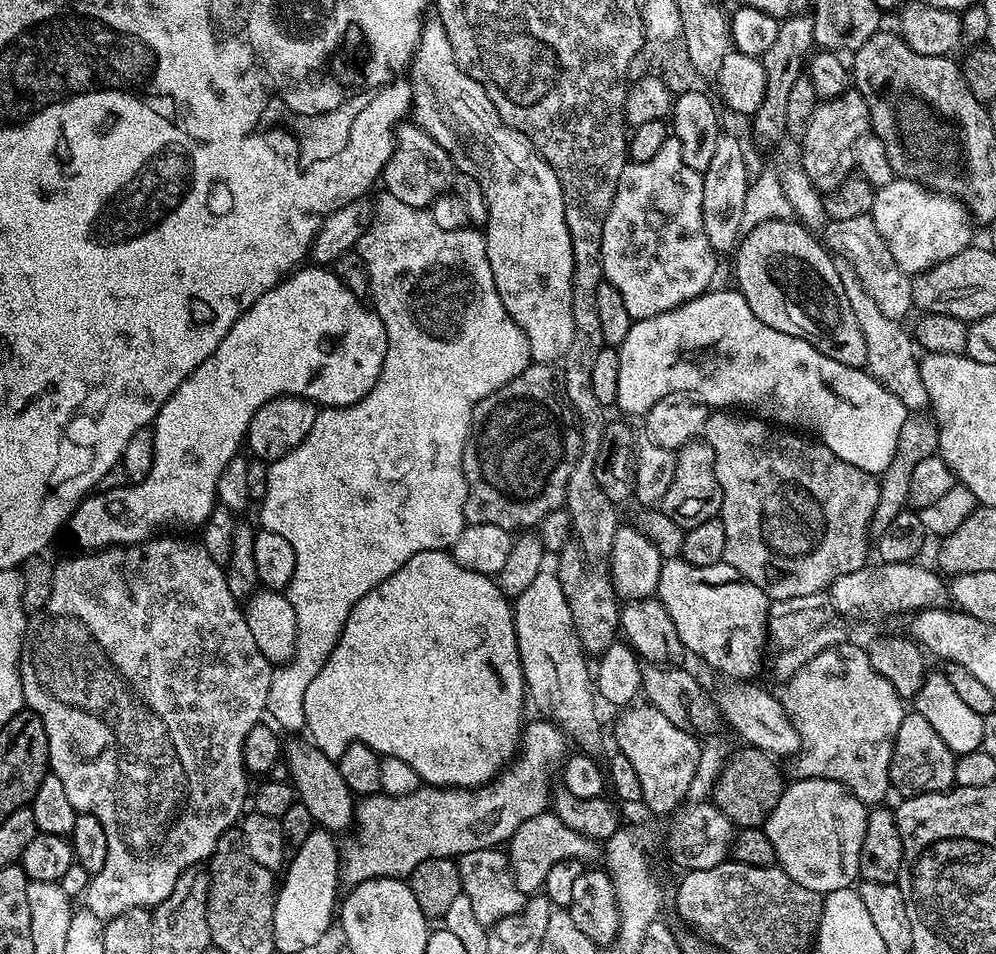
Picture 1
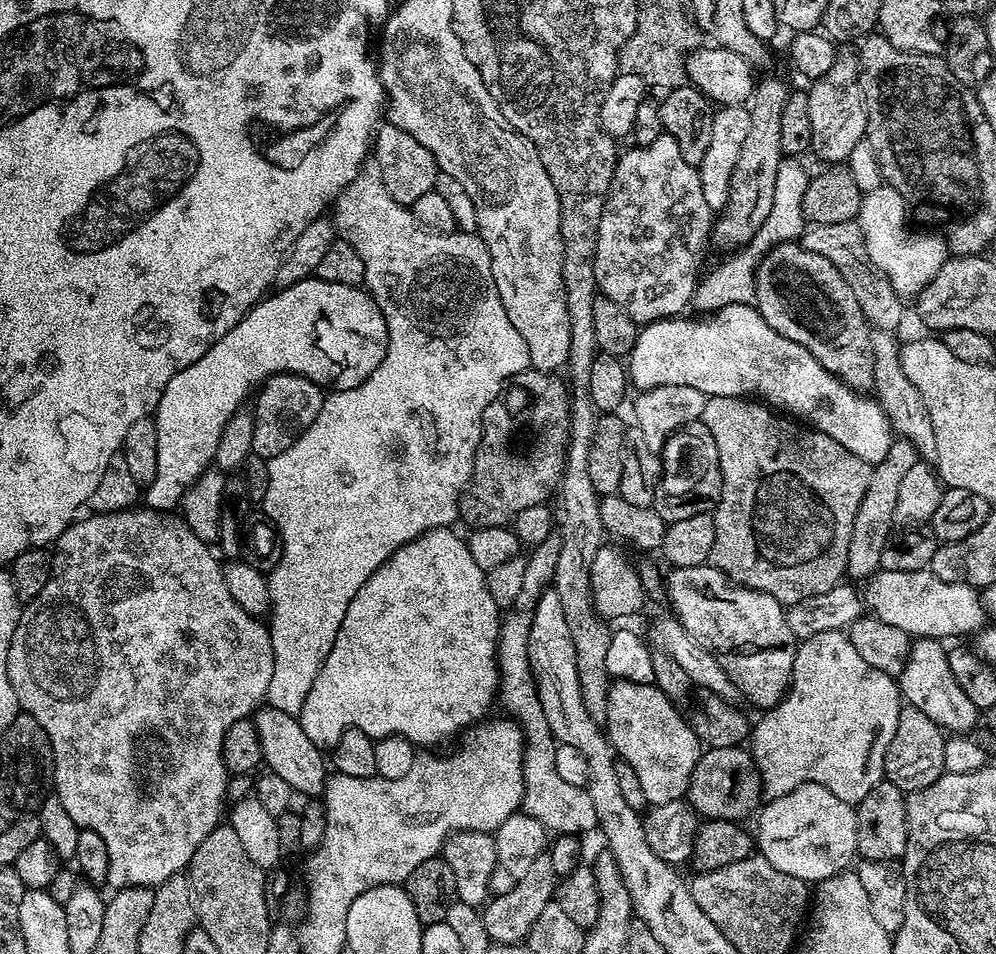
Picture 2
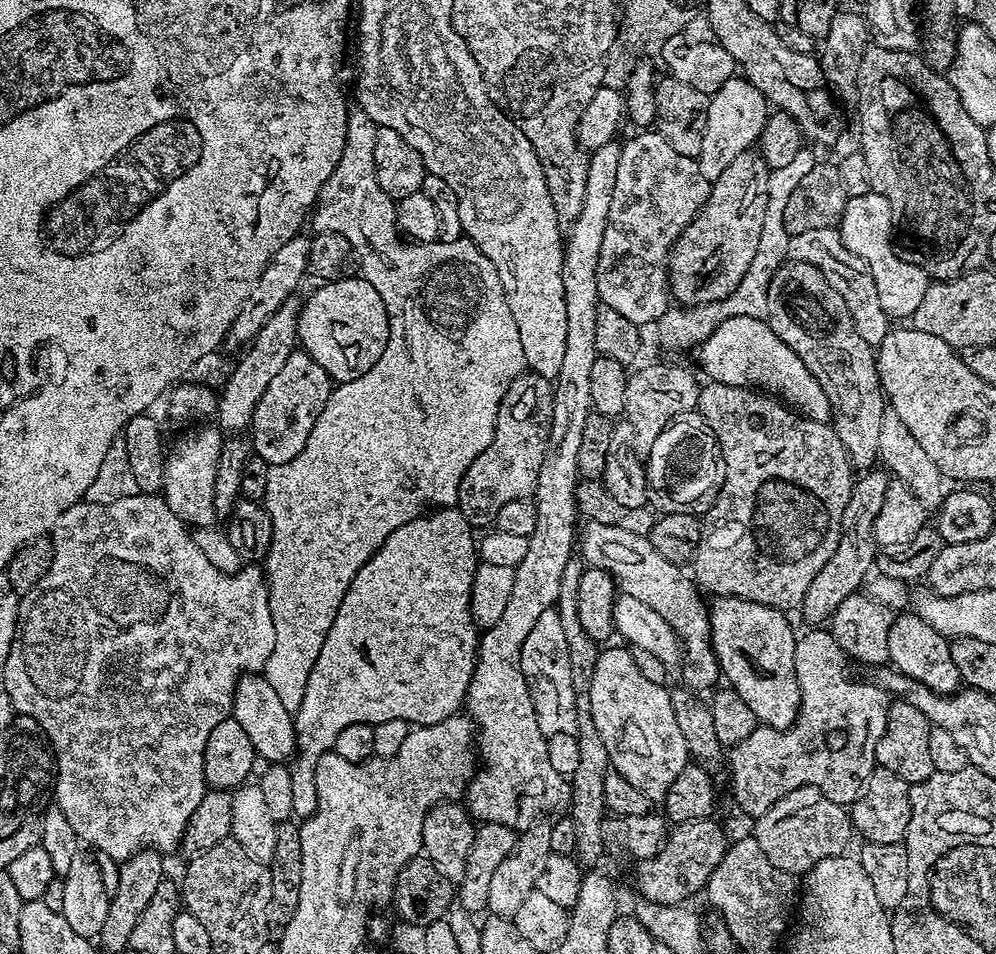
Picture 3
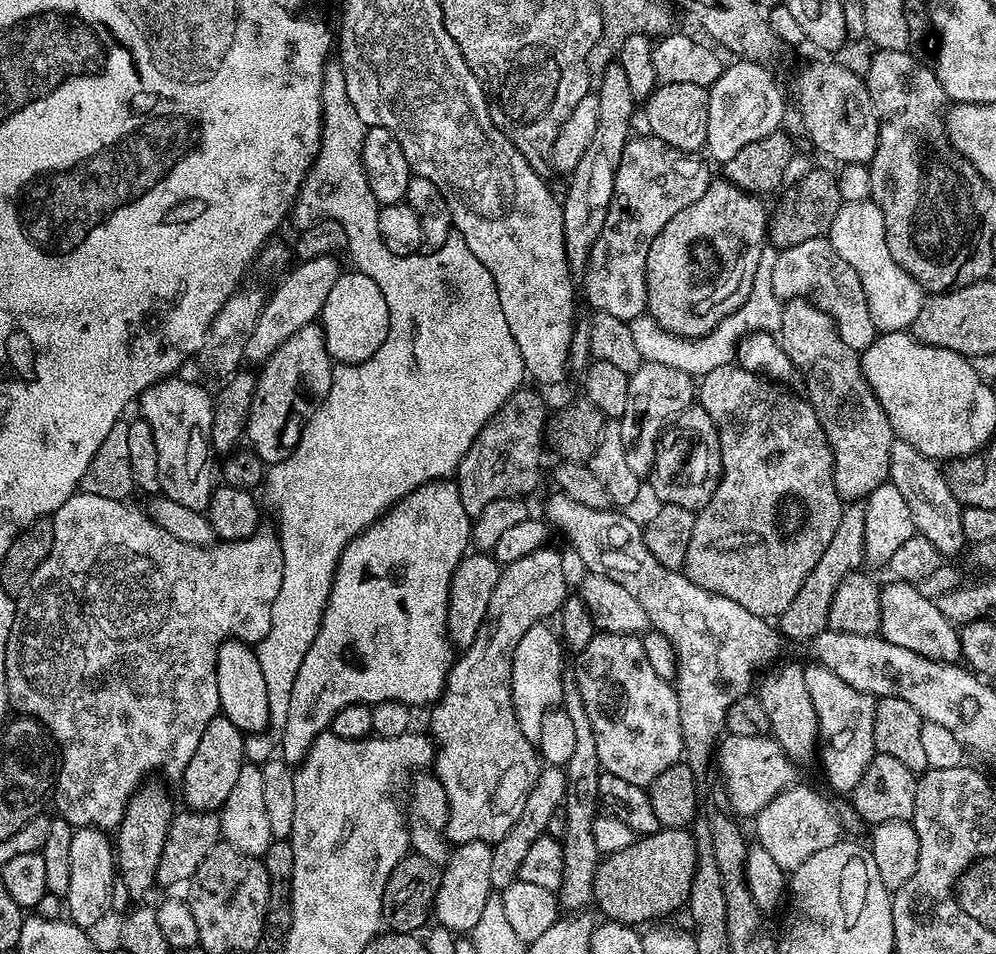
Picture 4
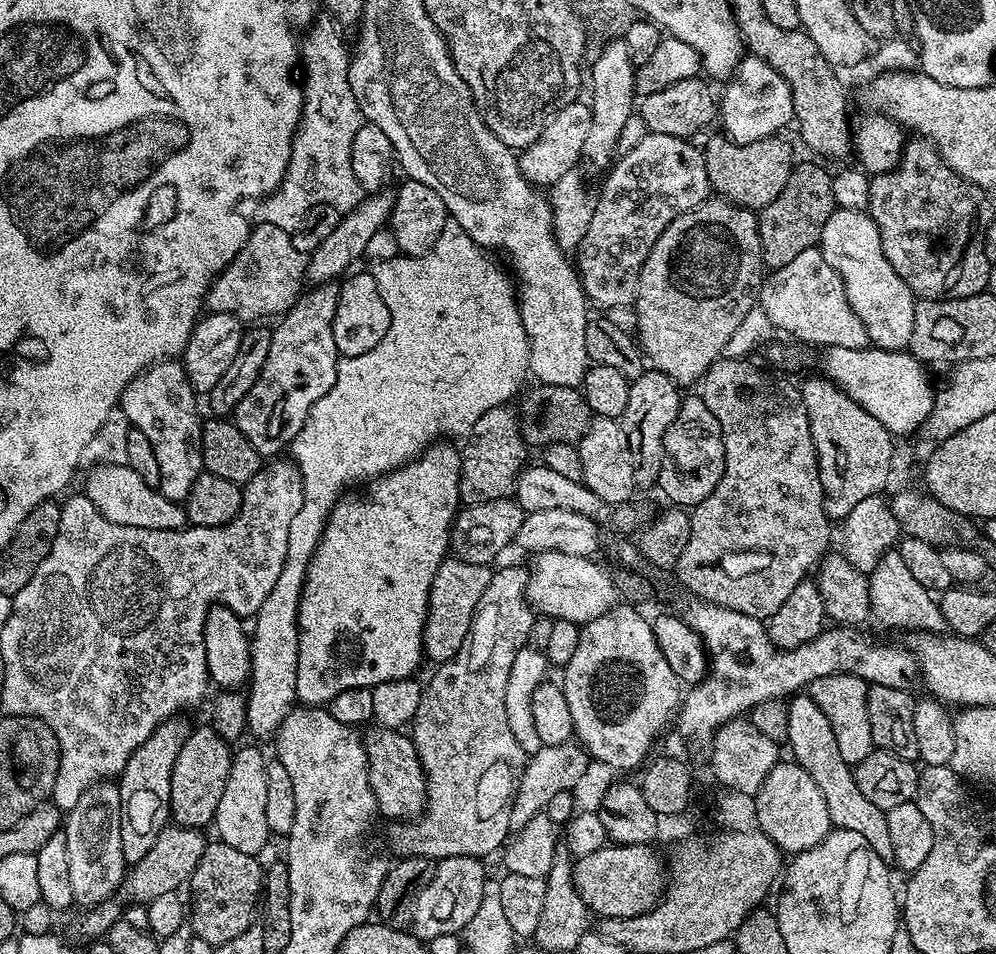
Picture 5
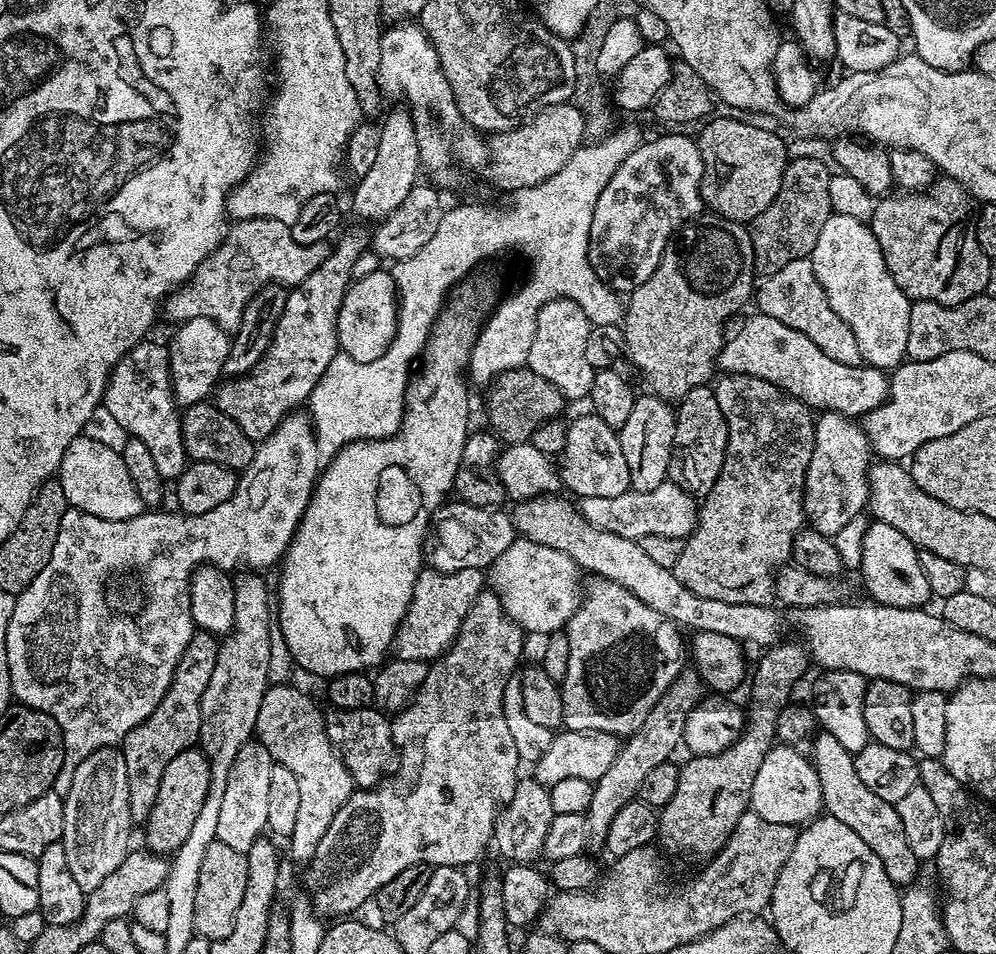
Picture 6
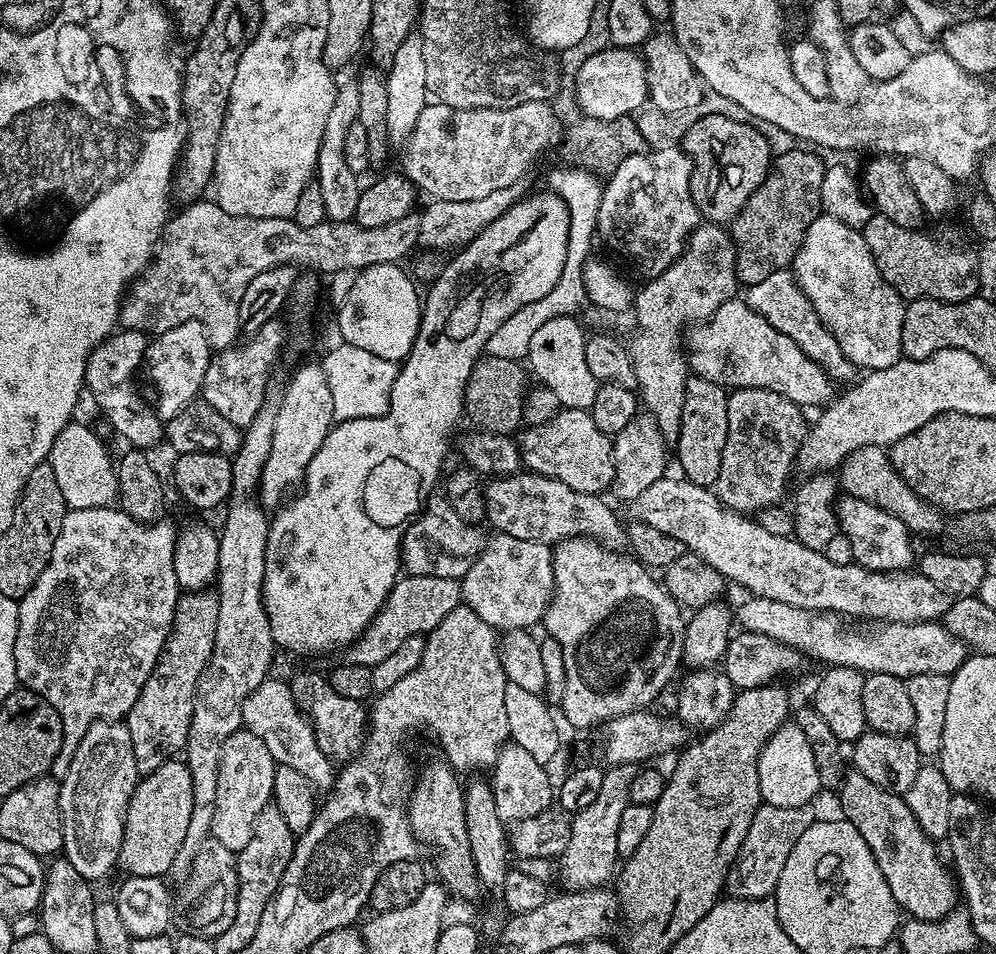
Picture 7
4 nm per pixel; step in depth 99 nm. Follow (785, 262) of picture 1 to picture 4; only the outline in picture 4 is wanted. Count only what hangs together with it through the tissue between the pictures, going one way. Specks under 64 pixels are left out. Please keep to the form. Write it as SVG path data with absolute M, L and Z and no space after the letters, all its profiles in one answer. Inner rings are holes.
M807 298L789 300L783 305L783 310L778 339L802 380L804 376L805 390L803 391L806 393L808 403L818 414L818 422L826 434L834 458L834 486L838 490L841 501L863 501L871 492L878 490L878 486L882 486L888 480L890 450L894 443L890 418L882 410L874 390L862 374L860 353L846 346L846 342L842 342L836 324L828 314L817 308Z

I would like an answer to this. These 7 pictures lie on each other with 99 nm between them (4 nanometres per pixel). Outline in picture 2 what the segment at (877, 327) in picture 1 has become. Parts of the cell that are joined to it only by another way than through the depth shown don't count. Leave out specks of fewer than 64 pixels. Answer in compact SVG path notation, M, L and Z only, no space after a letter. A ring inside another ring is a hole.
M873 331L870 346L874 350L874 389L875 399L880 401L882 410L888 421L892 423L892 431L899 439L908 440L916 448L916 455L921 461L932 462L936 458L936 435L930 422L928 408L924 399L918 394L918 388L906 378L906 370L902 370L900 361L899 339L890 332Z

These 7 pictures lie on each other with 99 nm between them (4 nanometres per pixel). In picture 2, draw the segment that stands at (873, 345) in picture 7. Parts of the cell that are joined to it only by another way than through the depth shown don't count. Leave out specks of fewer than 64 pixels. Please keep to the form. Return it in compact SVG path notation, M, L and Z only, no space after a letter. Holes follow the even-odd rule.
M881 184L878 190L863 193L860 212L856 215L856 225L862 230L866 254L870 262L887 278L890 286L901 298L919 296L929 282L938 274L938 270L949 259L950 253L943 235L932 230L915 232L908 228L910 209L904 203L902 194L888 184Z

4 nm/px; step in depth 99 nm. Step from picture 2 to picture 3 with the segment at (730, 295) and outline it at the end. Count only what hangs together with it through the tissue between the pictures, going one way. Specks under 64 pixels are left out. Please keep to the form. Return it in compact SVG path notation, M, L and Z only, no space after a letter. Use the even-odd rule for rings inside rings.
M802 150L794 154L792 161L787 166L778 166L768 173L770 190L768 191L768 205L766 206L766 222L762 222L762 238L758 250L754 254L754 262L750 262L750 270L746 270L746 278L738 282L738 286L729 296L721 296L714 302L705 304L693 304L691 306L672 306L668 313L657 320L654 328L660 331L660 344L664 348L688 348L699 346L722 326L730 318L745 316L746 318L765 319L768 314L768 291L772 275L782 267L789 259L788 241L790 239L784 221L784 207L786 201L790 199L790 194L794 194L794 186L802 182L806 174L818 163L817 157L812 157L808 150Z

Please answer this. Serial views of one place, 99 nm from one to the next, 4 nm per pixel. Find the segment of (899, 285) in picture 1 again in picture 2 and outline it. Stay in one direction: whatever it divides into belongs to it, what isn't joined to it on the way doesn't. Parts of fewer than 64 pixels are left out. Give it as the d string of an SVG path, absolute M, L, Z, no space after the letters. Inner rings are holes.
M855 220L805 227L802 243L806 250L814 250L814 254L822 254L822 258L830 258L830 262L834 262L838 274L846 278L846 286L854 290L854 298L858 298L862 314L875 331L890 333L897 331L896 327L904 320L905 301L890 286L887 278L870 262L862 230L856 225Z

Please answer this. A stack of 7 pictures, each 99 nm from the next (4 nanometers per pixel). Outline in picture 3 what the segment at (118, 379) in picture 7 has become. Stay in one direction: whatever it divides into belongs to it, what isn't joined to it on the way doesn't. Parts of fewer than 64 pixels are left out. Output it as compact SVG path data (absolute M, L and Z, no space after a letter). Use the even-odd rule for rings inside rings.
M219 427L196 428L188 432L176 445L171 445L164 461L162 495L166 506L178 514L186 526L193 529L213 527L217 523L214 510L214 474L218 474L218 454L222 443Z

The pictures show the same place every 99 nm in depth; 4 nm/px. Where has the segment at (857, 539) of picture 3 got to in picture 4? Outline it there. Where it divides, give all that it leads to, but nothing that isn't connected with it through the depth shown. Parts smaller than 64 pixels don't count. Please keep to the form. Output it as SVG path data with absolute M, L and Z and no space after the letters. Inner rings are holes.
M849 503L845 507L842 518L838 518L838 530L834 530L834 538L830 538L830 546L826 546L822 558L818 558L814 570L806 574L806 582L802 582L794 602L790 602L790 606L786 606L786 610L778 618L778 632L781 637L789 636L792 640L811 642L817 634L827 629L827 618L835 591L848 573L864 564L865 528L866 510L863 503Z

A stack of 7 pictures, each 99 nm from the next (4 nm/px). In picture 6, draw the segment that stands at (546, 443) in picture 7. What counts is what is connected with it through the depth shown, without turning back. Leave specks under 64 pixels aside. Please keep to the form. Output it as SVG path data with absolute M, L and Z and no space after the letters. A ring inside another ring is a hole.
M594 414L587 415L580 416L576 421L568 424L566 446L558 457L560 483L565 489L569 488L567 491L576 498L614 498L618 494L629 491L632 486L630 468L626 466L626 457L622 454L622 442L617 429L606 426L606 422L602 422L602 418Z

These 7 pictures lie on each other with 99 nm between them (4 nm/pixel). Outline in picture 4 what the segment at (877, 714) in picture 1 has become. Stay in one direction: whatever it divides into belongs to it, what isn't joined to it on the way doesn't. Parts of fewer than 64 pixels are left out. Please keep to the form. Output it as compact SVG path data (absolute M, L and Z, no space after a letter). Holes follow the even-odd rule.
M812 662L804 668L806 687L810 689L810 699L814 702L814 710L818 714L818 730L820 739L818 741L818 761L824 767L824 772L828 775L828 784L836 792L851 794L854 786L862 778L866 766L870 766L872 757L877 755L874 746L874 714L876 713L877 697L862 690L854 690L854 686L846 686L838 674L830 674L826 666ZM725 735L718 744L718 764L719 760L720 776L732 803L731 811L740 818L755 818L766 806L770 806L772 799L795 781L792 779L798 771L797 765L771 735L750 738Z

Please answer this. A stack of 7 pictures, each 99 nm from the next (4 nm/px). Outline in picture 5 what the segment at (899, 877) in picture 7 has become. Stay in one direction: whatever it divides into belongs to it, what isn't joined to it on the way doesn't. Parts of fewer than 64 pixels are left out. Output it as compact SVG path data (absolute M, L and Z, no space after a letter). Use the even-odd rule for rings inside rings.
M808 694L793 695L787 701L787 706L786 734L788 738L786 744L787 747L792 747L791 759L798 766L802 766L802 770L806 770L806 774L810 774L810 778L814 780L814 786L818 786L818 790L822 792L822 798L826 798L826 810L830 810L833 825L842 830L854 830L854 834L862 834L862 838L866 838L866 842L877 854L885 858L891 857L890 830L885 809L874 806L874 802L870 802L870 798L866 798L866 794L862 794L862 790L858 790L853 765L847 764L842 758L842 754L838 754L838 738L834 738L830 718L826 718L826 714L822 714L822 710Z

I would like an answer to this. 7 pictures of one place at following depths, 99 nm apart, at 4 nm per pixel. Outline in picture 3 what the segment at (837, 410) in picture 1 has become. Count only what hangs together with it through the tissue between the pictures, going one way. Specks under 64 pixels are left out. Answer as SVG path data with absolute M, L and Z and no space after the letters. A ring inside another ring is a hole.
M730 318L710 334L710 338L699 345L700 364L708 371L709 381L717 380L726 386L742 386L755 388L769 394L775 394L789 408L810 418L814 422L829 423L832 418L832 407L818 386L818 378L806 370L802 358L774 334L767 319L758 318Z

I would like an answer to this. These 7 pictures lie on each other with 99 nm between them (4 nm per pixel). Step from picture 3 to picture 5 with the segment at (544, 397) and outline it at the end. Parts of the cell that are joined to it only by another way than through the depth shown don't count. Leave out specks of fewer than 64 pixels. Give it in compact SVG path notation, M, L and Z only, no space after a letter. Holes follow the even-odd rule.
M508 404L486 410L486 414L474 422L466 437L468 445L460 452L460 499L465 505L507 500L515 493L518 478L526 467L524 459L529 452L520 432L521 423L517 409Z

